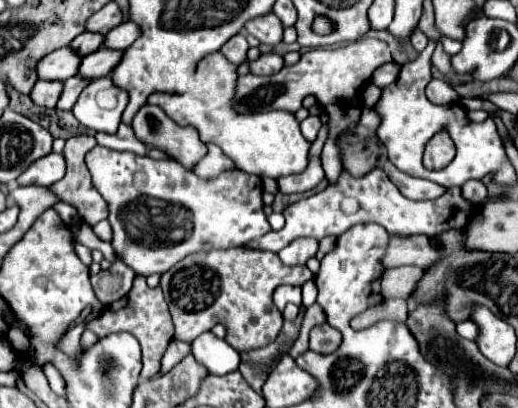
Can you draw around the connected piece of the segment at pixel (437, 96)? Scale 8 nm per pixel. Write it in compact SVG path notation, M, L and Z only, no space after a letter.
M433 79L427 85L427 97L435 105L449 105L449 103L455 103L459 99L459 95L455 93L455 89L449 83L439 81L439 79Z

